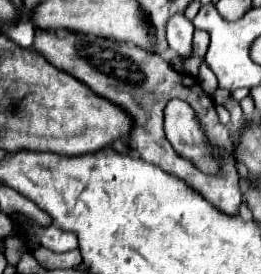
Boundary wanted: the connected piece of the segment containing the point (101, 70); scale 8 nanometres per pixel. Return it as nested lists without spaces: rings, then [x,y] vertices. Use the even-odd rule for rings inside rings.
[[[35,29],[35,43],[33,49],[47,57],[49,63],[55,67],[67,71],[69,75],[77,77],[83,81],[87,87],[91,87],[95,93],[101,97],[107,97],[109,101],[121,105],[135,117],[135,131],[129,135],[129,145],[139,151],[141,159],[147,163],[153,163],[161,167],[165,173],[175,175],[183,179],[189,187],[193,187],[197,193],[201,193],[215,209],[227,213],[227,215],[239,215],[239,205],[241,205],[241,191],[239,191],[239,177],[235,173],[235,163],[231,159],[231,139],[229,131],[225,125],[221,125],[215,103],[211,97],[207,97],[197,81],[197,77],[187,75],[187,73],[177,73],[167,61],[163,61],[159,55],[145,53],[133,45],[117,43],[111,39],[103,39],[97,35],[87,35],[87,33],[71,33],[71,31],[45,31],[45,29]],[[169,99],[183,99],[187,101],[201,125],[207,129],[207,137],[213,145],[219,145],[225,157],[223,165],[223,177],[211,177],[201,173],[191,161],[181,159],[171,143],[167,141],[165,133],[161,131],[161,119],[163,119],[163,109]],[[211,99],[211,105],[209,105]]]

